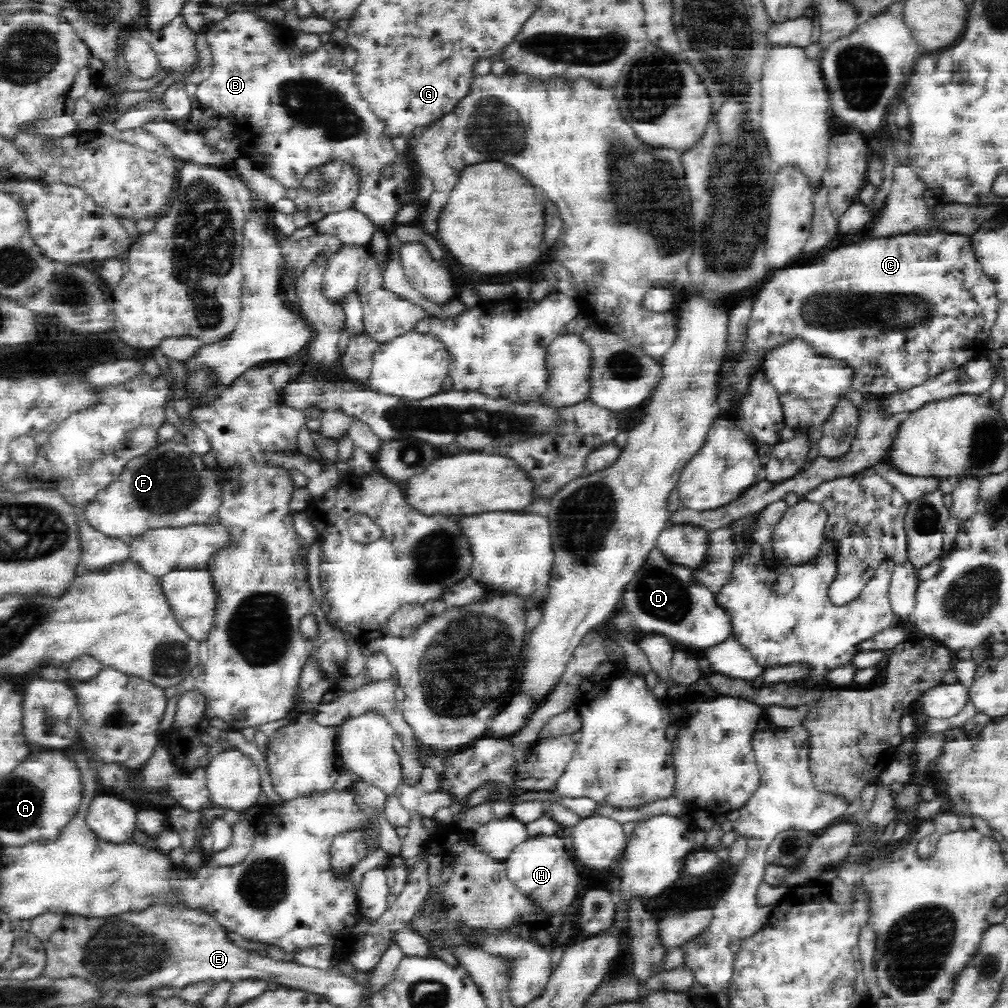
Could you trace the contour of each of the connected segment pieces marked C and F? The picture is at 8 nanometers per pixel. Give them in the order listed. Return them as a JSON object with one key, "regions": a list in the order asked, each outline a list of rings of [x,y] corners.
{"regions":[[[[938,231],[934,234],[907,234],[901,233],[898,236],[888,238],[866,238],[859,243],[841,245],[832,248],[824,262],[818,264],[808,264],[808,266],[794,266],[794,268],[784,268],[778,272],[772,272],[761,288],[753,295],[752,311],[747,322],[744,338],[740,342],[739,349],[730,350],[726,346],[723,359],[717,370],[715,382],[716,400],[719,408],[723,411],[732,411],[743,400],[750,388],[752,378],[760,372],[760,366],[764,362],[770,350],[776,346],[782,346],[792,342],[794,338],[801,338],[802,341],[812,347],[812,350],[821,357],[833,358],[837,361],[846,362],[852,369],[852,382],[847,392],[861,392],[872,394],[873,396],[888,396],[894,392],[904,392],[914,386],[918,386],[930,378],[962,366],[968,360],[974,360],[982,352],[986,351],[991,328],[997,318],[999,300],[995,293],[995,286],[992,279],[983,271],[983,266],[975,257],[971,245],[971,237],[965,234],[948,233]]],[[[162,441],[144,456],[134,457],[126,463],[122,474],[110,482],[104,490],[85,507],[88,524],[101,534],[118,538],[124,543],[138,538],[147,529],[164,527],[182,527],[200,523],[218,523],[216,510],[221,504],[222,493],[214,470],[204,464],[198,454],[194,454],[186,443]]]]}

